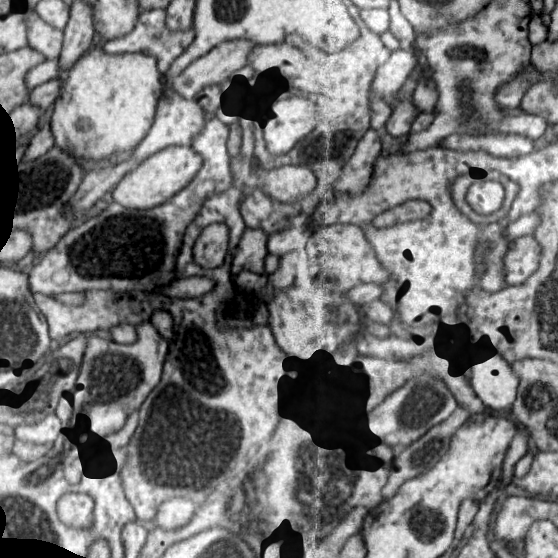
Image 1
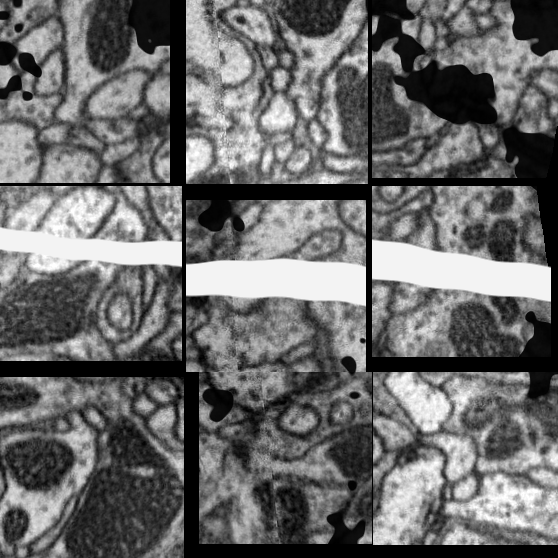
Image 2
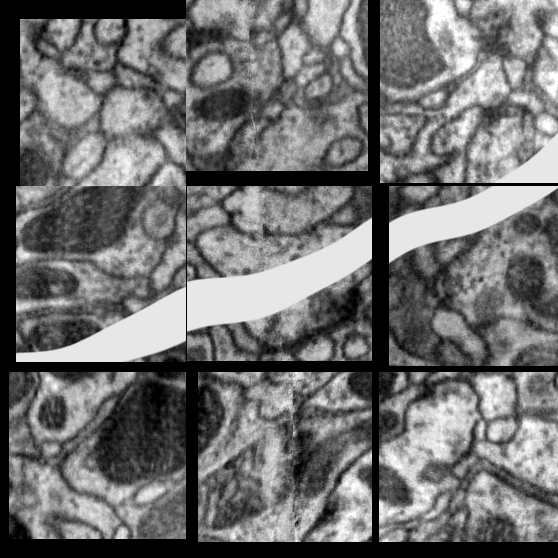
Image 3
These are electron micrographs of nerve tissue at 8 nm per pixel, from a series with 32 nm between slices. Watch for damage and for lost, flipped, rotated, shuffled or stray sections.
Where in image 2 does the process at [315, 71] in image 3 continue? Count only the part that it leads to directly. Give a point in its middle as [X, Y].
[284, 151]

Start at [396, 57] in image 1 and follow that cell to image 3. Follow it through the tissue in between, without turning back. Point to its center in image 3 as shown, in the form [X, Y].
[294, 46]

